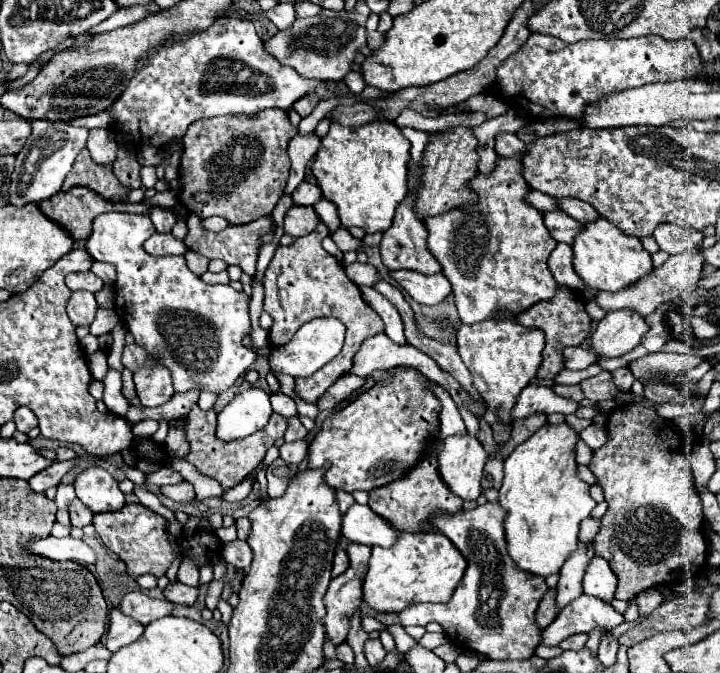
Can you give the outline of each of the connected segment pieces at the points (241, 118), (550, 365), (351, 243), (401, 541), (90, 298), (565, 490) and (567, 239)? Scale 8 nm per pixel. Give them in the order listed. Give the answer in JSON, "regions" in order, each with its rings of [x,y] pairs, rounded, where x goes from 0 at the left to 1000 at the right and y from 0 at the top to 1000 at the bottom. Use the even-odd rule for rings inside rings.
{"regions":[[[[386,159],[361,165],[353,171],[311,171],[311,174],[269,180],[253,207],[256,230],[250,242],[250,263],[256,266],[256,278],[247,287],[247,299],[264,316],[278,319],[281,325],[292,319],[306,319],[317,325],[319,334],[347,331],[358,322],[378,316],[400,269],[403,236],[397,230],[397,218],[411,198],[414,198],[414,189],[406,186],[400,177],[400,168]]],[[[778,426],[775,438],[767,447],[750,447],[747,453],[739,453],[736,459],[725,462],[717,471],[719,480],[731,486],[747,486],[758,495],[758,516],[756,516],[756,533],[747,548],[750,563],[769,563],[781,548],[781,519],[789,513],[806,513],[819,495],[819,471],[811,462],[811,450],[806,447],[806,438],[789,426]]],[[[472,337],[465,343],[461,355],[472,373],[497,373],[500,370],[500,355],[492,354],[479,339]]],[[[608,789],[558,792],[547,813],[517,813],[511,851],[506,860],[506,890],[522,908],[556,911],[569,896],[619,896],[625,893],[633,869],[647,845],[644,825],[631,807]]],[[[108,432],[108,435],[100,435],[97,447],[94,447],[94,471],[103,483],[125,483],[131,477],[131,468],[133,468],[133,444],[125,432]]],[[[756,632],[736,652],[722,658],[700,685],[700,715],[694,724],[692,747],[703,756],[700,768],[700,792],[703,792],[703,816],[717,837],[719,845],[733,848],[739,854],[761,857],[781,845],[781,837],[789,831],[803,810],[803,783],[819,768],[828,744],[817,736],[817,721],[800,706],[797,685],[797,661],[803,643],[789,632]]],[[[764,314],[764,316],[756,316],[756,331],[764,343],[764,349],[778,358],[778,361],[789,361],[794,364],[797,361],[797,349],[803,349],[803,343],[808,343],[808,331],[794,325],[792,319],[786,319],[783,314]]]]}

